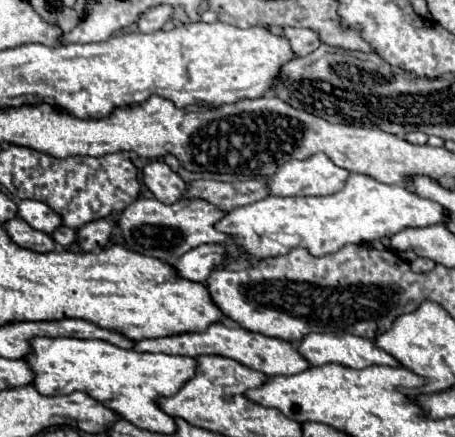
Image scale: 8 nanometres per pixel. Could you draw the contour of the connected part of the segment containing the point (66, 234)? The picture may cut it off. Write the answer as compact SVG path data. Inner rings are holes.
M59 226L59 228L51 234L51 238L53 238L59 246L63 246L65 250L67 250L71 244L75 244L75 240L77 240L75 230L73 230L73 228L67 228L67 226Z

